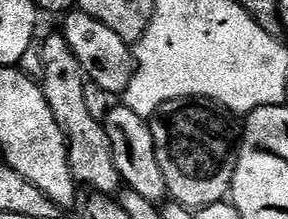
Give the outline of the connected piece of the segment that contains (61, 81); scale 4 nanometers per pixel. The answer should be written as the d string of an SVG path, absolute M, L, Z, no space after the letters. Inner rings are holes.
M63 34L45 38L40 48L40 72L44 75L42 87L46 102L68 140L68 161L77 185L84 187L85 184L92 192L119 193L122 181L118 166L114 166L114 150L110 146L110 138L103 123L90 115L90 109L86 106L88 80L82 70L82 62L74 58L74 50L70 50Z

